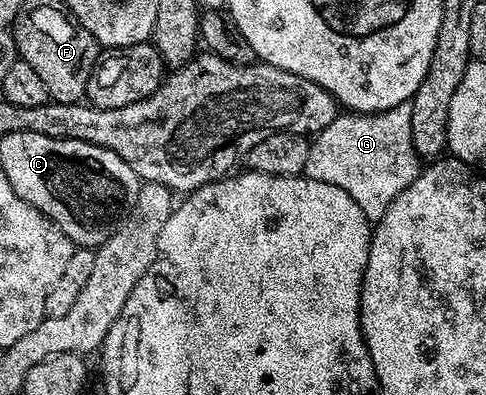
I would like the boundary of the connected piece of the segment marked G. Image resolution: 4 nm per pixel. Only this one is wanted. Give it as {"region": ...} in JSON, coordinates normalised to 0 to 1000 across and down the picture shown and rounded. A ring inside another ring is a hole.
{"region":[[[835,263],[802,278],[778,278],[774,289],[695,286],[681,314],[650,332],[648,347],[638,357],[626,438],[658,461],[706,476],[706,486],[714,486],[722,506],[739,516],[749,542],[767,557],[782,554],[811,501],[827,491],[858,453],[862,438],[862,403],[846,354],[846,284],[848,266]]]}

